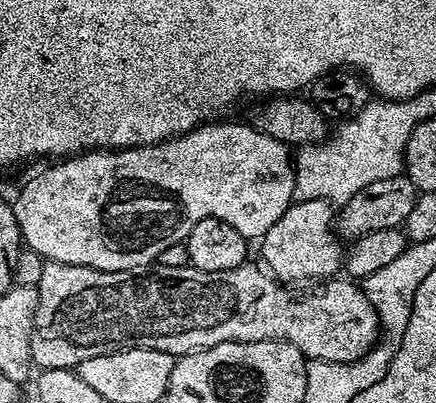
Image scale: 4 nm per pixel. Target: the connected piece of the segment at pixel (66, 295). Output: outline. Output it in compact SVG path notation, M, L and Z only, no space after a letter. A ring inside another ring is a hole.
M48 261L36 286L39 306L35 310L31 330L31 358L41 370L76 369L83 358L95 358L124 348L163 350L176 358L186 356L189 352L198 352L200 348L210 348L219 342L282 340L294 344L310 361L354 364L362 360L377 343L381 331L377 311L352 279L329 278L318 283L314 292L292 296L284 283L274 279L264 267L261 268L256 268L253 262L246 262L235 270L208 272L198 268L157 264L148 270L100 272L87 266Z

